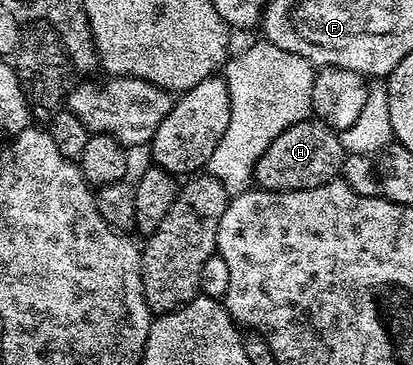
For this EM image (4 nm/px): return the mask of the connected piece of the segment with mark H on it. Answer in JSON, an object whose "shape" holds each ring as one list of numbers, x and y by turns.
{"shape":[[315,117,288,126,255,163,253,182,265,191,301,191,331,183,341,176,346,152,339,132]]}

